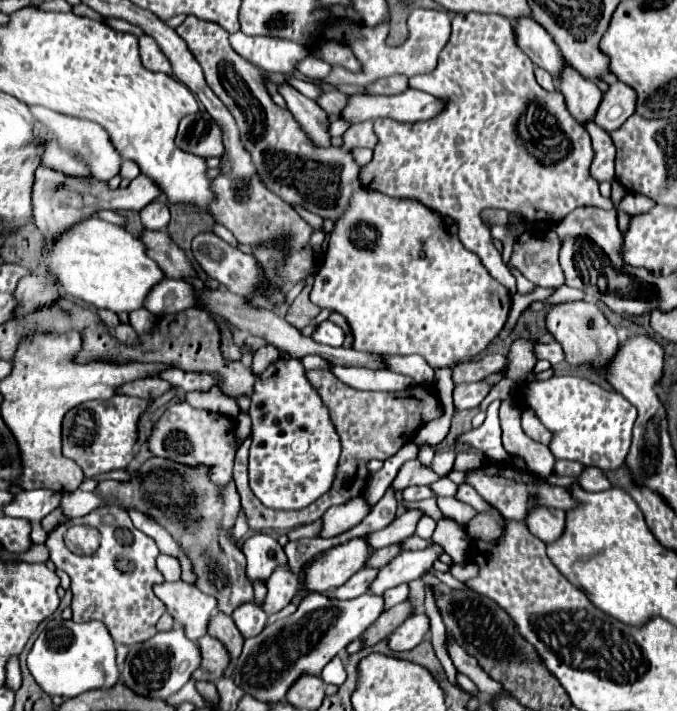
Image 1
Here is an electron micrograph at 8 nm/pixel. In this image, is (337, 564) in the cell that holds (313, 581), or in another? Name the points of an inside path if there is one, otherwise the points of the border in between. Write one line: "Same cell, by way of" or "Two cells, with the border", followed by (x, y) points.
Same cell, by way of (317, 574)

